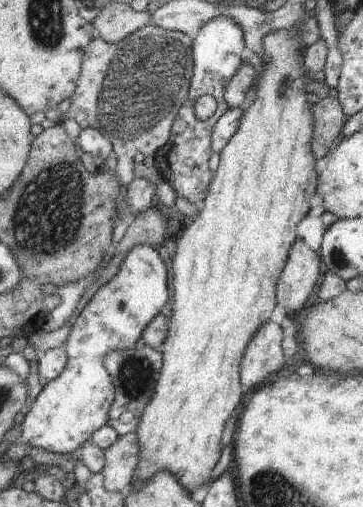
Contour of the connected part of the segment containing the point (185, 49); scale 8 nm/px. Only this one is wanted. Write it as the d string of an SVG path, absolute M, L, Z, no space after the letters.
M149 25L115 44L94 38L84 49L78 83L65 117L76 121L82 129L97 129L111 143L118 160L115 175L123 186L133 182L133 157L137 153L155 154L169 142L177 113L188 99L193 65L191 47L193 41L187 35Z

